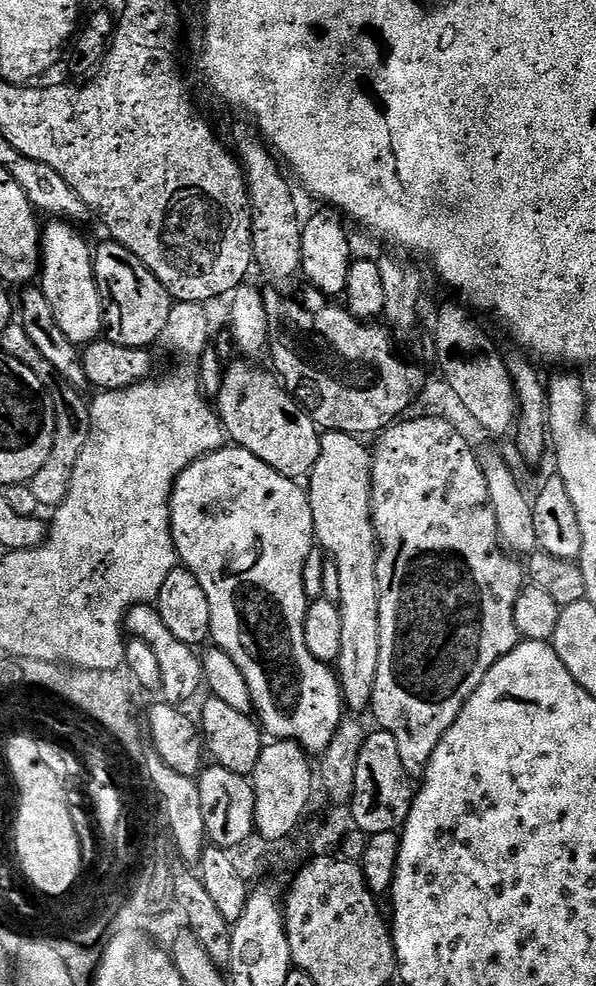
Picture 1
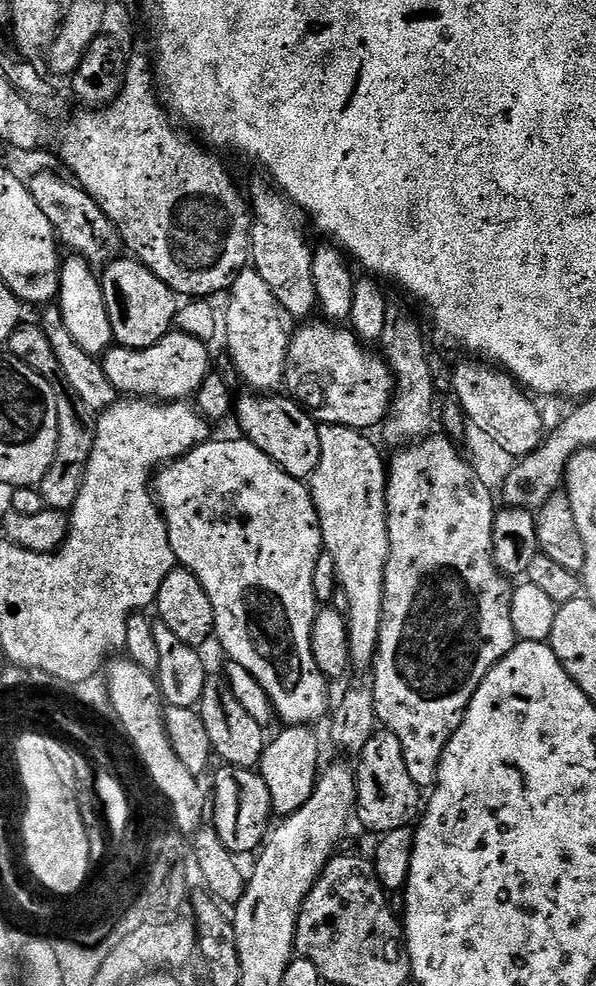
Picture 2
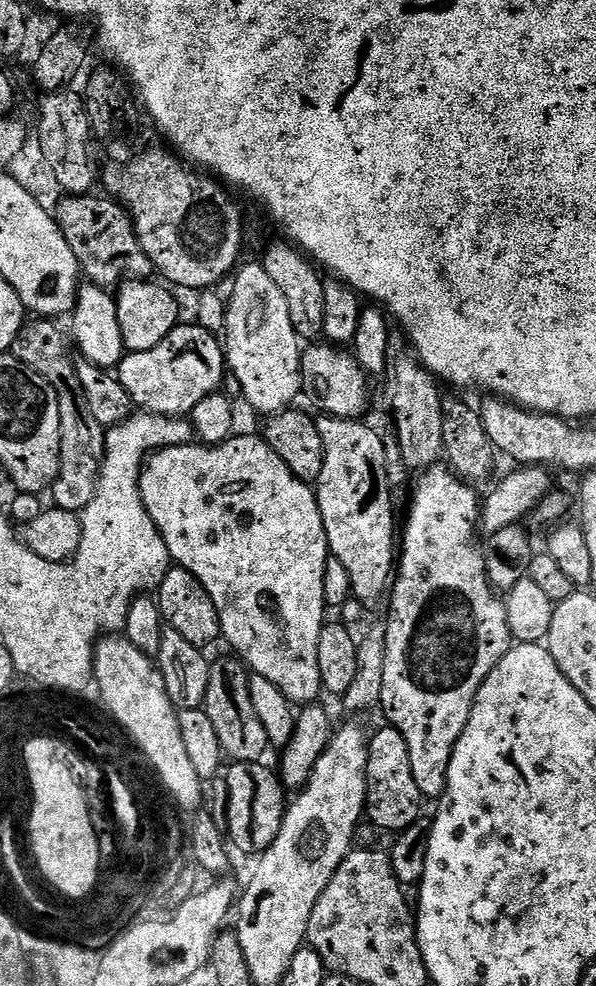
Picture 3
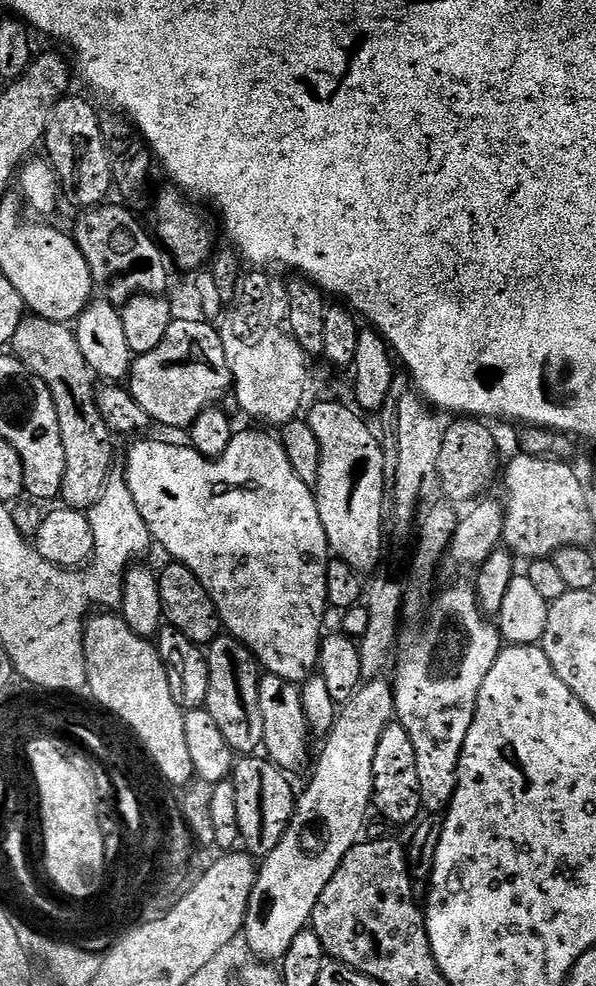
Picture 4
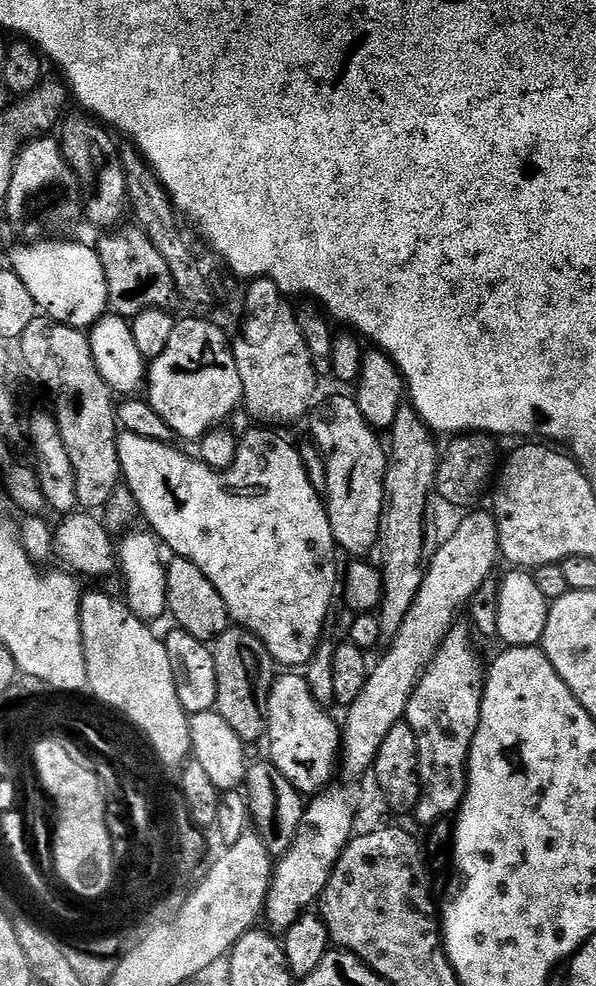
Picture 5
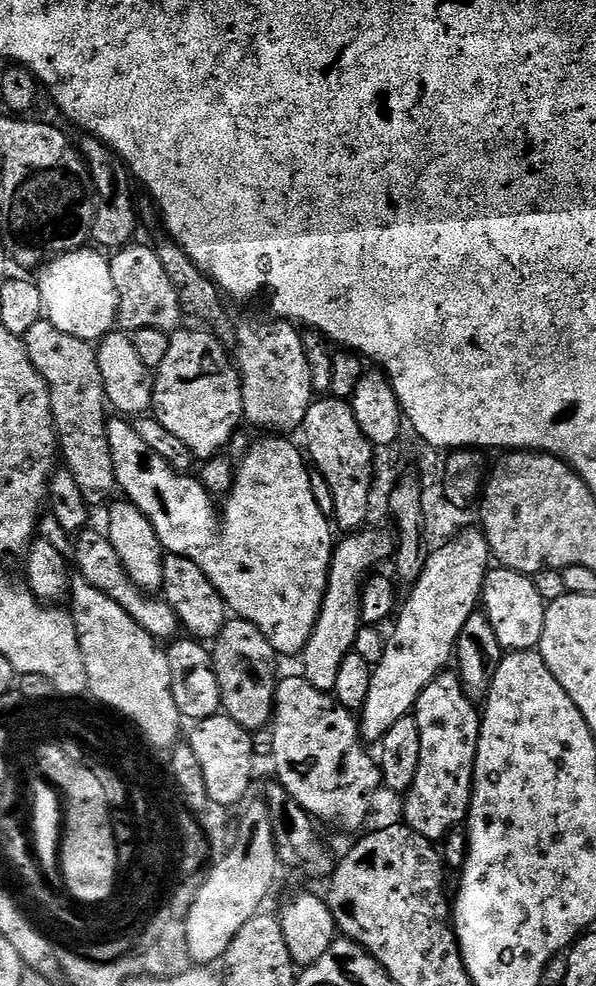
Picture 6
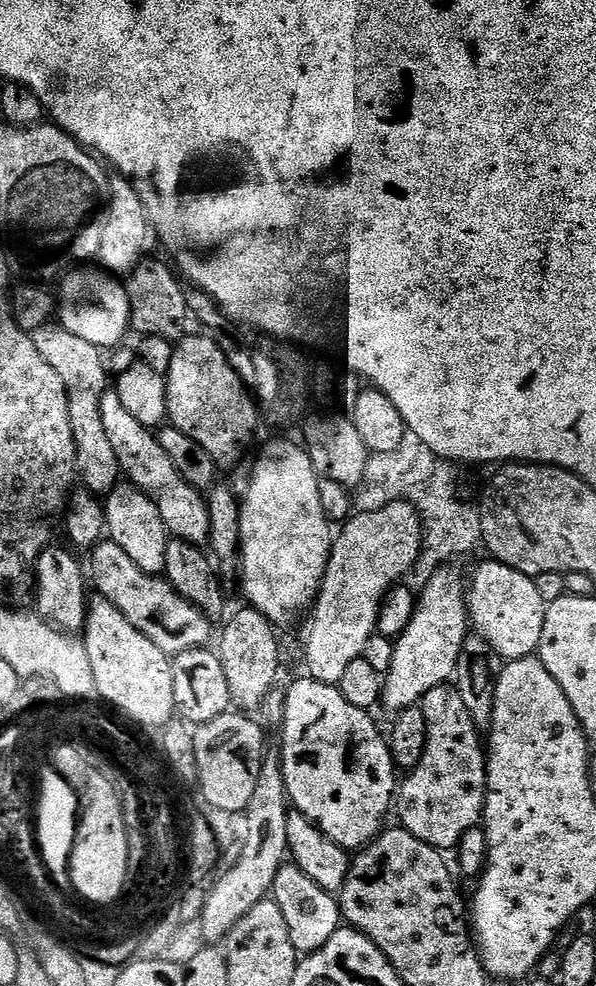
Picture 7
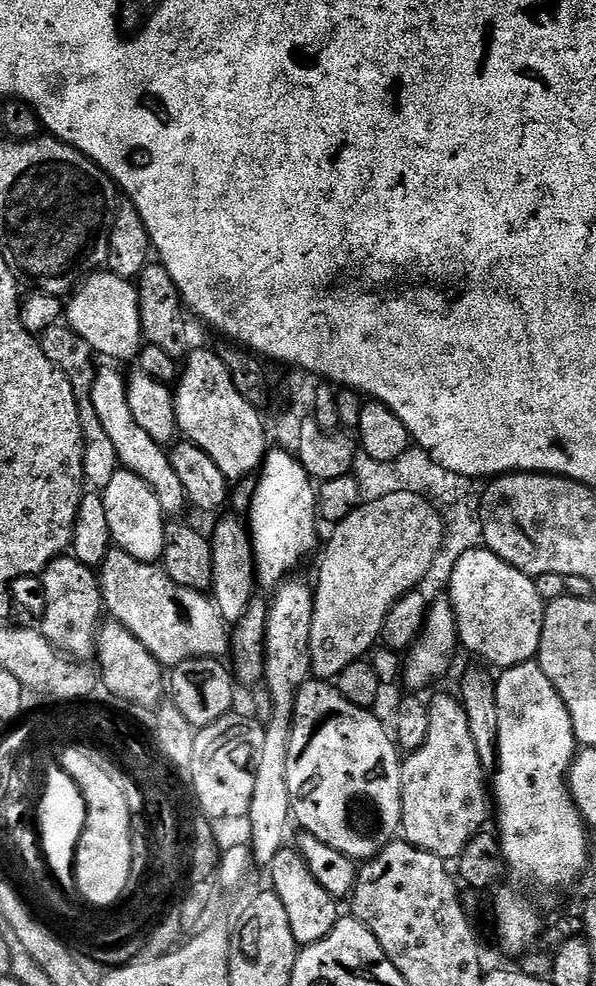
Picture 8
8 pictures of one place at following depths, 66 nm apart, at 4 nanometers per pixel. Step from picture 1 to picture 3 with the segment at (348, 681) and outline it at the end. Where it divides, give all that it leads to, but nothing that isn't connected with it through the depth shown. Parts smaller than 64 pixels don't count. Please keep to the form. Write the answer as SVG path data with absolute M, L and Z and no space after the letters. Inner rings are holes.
M321 415L316 420L318 434L322 434L324 461L322 474L314 485L316 501L326 526L328 551L346 566L352 596L360 600L376 600L387 593L394 576L394 561L398 556L398 520L392 513L392 484L388 481L388 452L384 440L372 428L360 424L359 419L344 420L340 416Z

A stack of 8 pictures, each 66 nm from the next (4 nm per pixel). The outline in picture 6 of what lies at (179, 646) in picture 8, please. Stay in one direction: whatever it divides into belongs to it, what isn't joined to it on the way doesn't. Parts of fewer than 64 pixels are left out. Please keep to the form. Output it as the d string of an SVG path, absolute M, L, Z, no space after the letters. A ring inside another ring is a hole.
M85 530L75 537L76 560L74 556L74 564L75 567L76 564L80 567L79 575L90 586L114 598L114 602L118 602L122 610L126 610L126 614L130 614L130 618L134 618L134 622L138 622L138 626L145 628L151 636L156 637L157 641L171 641L177 635L176 628L178 630L178 621L172 607L164 599L140 591L140 587L126 574L122 566L122 558L118 558L118 550L114 550L107 535L103 531L92 531Z

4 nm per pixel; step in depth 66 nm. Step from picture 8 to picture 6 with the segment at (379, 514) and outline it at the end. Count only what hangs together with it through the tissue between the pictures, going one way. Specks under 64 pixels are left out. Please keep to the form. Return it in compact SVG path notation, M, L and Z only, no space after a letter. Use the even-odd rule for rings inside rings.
M365 527L353 531L344 541L335 545L332 554L332 565L328 575L328 589L318 614L318 622L312 631L310 642L302 653L304 669L302 675L318 690L334 693L334 682L338 682L338 670L342 666L342 658L353 651L355 638L362 621L360 618L360 593L364 591L364 581L368 579L372 568L379 560L393 555L394 536L391 531L384 532L379 527Z

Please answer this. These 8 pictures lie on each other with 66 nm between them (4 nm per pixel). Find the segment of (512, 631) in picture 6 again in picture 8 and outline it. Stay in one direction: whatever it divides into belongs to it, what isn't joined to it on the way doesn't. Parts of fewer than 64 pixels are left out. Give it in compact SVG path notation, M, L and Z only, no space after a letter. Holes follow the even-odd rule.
M487 547L470 549L458 558L448 580L446 596L452 601L452 609L456 615L456 635L459 643L463 647L465 644L474 655L481 656L486 663L493 664L496 670L527 664L539 653L546 601L538 594L533 577L508 565Z

